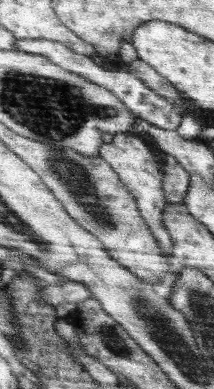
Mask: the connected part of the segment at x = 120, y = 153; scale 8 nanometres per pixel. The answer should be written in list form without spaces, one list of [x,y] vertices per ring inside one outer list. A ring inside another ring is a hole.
[[[117,133],[113,136],[111,142],[103,144],[98,154],[111,165],[111,168],[118,173],[125,187],[133,193],[141,215],[151,228],[152,235],[155,236],[158,243],[162,246],[163,252],[172,264],[173,270],[173,266],[176,264],[171,258],[171,247],[173,243],[167,228],[162,223],[162,212],[167,205],[166,196],[162,187],[163,173],[157,167],[157,161],[153,156],[153,152],[151,152],[149,146],[139,135],[133,133]]]

